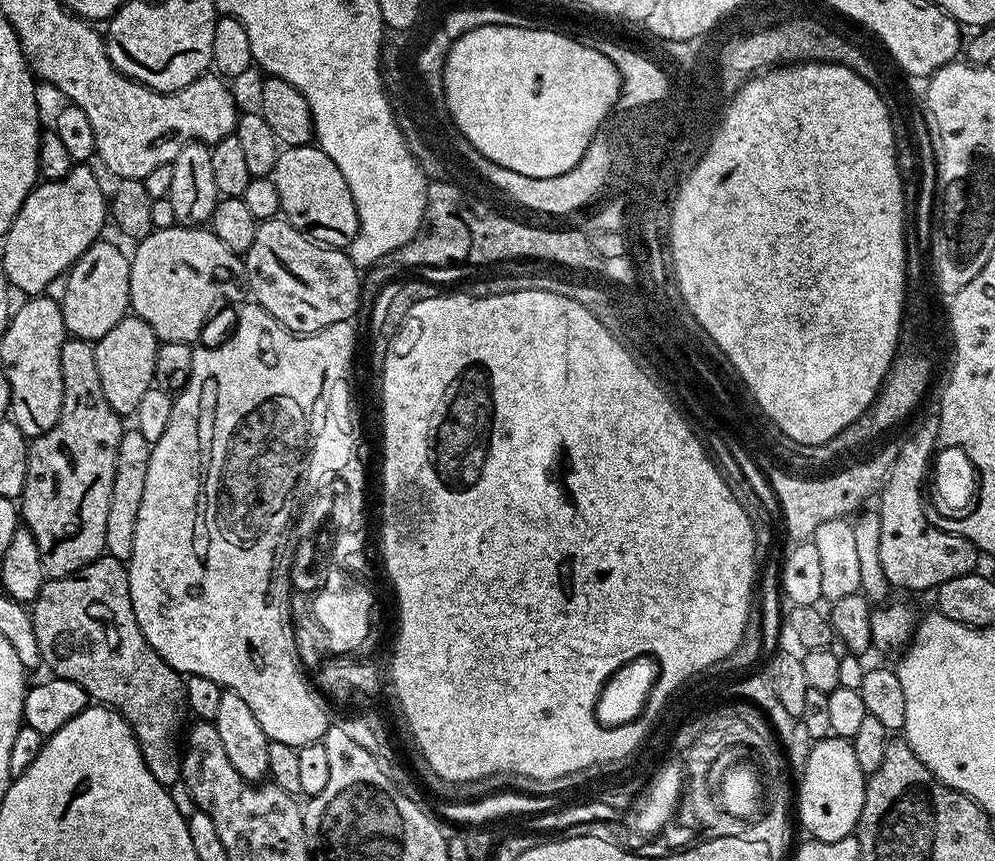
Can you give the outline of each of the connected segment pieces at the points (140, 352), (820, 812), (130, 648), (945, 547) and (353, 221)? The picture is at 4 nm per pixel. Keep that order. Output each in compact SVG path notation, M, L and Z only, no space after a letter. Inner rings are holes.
M129 314L113 326L100 340L95 341L96 361L98 362L98 379L102 381L102 394L106 394L106 402L110 402L112 409L122 418L131 417L138 410L138 402L148 388L153 387L156 375L154 374L154 358L158 341L154 330L142 322L135 314Z
M833 735L815 741L804 771L799 773L798 812L800 808L800 820L813 840L838 842L853 835L860 823L866 775L858 766L852 743L852 740Z
M105 554L90 562L75 576L45 579L40 593L31 601L30 613L41 658L46 668L48 666L52 671L49 673L82 686L82 690L86 690L95 703L114 709L128 723L140 747L138 756L143 767L148 768L154 778L158 778L161 786L181 783L182 729L185 727L184 716L188 712L188 700L184 696L185 677L171 668L152 649L150 642L146 642L130 602L125 561Z
M920 424L908 436L905 444L898 447L898 458L894 466L888 471L888 477L878 493L878 511L882 522L882 534L878 542L878 558L882 562L882 574L888 580L893 589L901 588L904 592L928 592L931 593L942 582L950 582L950 578L965 576L977 571L976 556L978 550L966 538L955 536L952 532L938 530L926 518L924 513L924 490L926 477L930 472L930 452L928 456L928 428Z
M307 144L297 148L285 147L272 171L274 186L278 186L278 198L283 219L295 226L301 234L327 248L347 249L360 229L358 210L354 206L354 194L342 178L342 170L330 162L330 158L318 146Z

